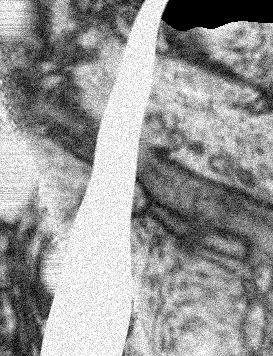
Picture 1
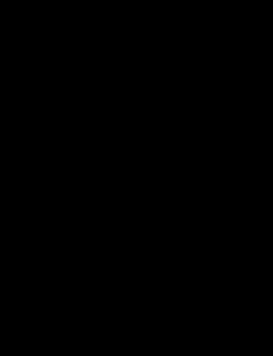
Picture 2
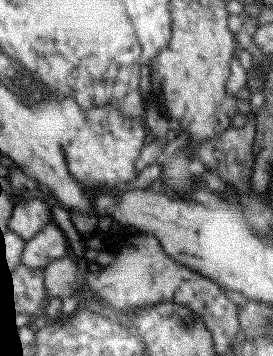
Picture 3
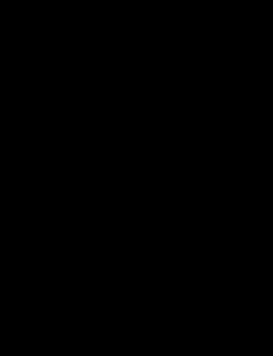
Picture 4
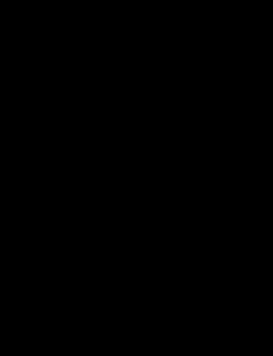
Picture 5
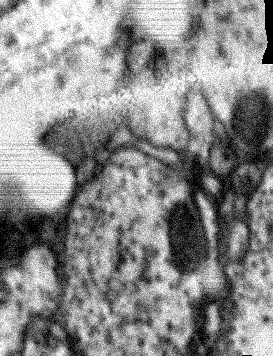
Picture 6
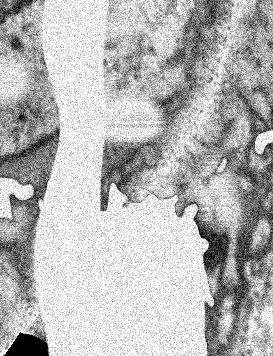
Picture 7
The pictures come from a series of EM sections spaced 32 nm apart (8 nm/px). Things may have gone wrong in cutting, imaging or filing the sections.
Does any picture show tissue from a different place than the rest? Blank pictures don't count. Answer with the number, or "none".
3

